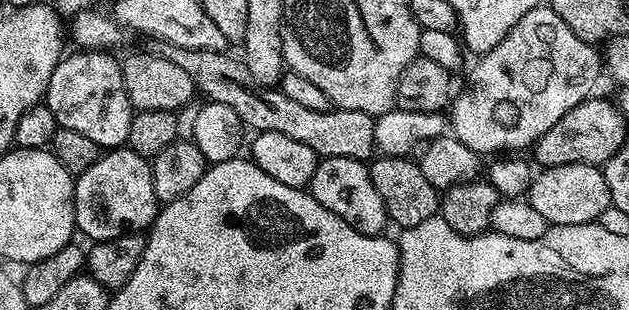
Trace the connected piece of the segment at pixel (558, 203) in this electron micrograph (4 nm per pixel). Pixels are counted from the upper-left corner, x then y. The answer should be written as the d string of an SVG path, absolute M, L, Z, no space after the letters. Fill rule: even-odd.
M569 163L552 165L539 172L534 174L529 200L540 215L545 215L548 226L589 225L598 222L601 211L612 205L609 183L605 183L605 175L600 166Z

